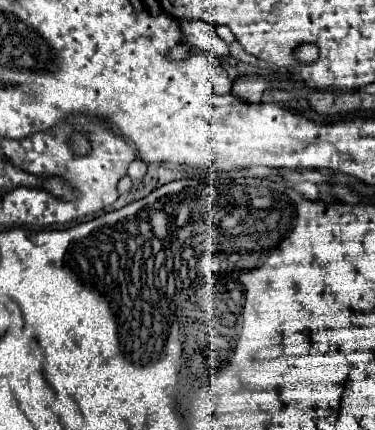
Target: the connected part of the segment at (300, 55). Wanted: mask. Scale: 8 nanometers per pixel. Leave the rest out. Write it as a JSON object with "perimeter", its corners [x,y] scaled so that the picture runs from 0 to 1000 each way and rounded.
{"perimeter":[[[811,102],[789,116],[795,144],[837,144],[848,135],[848,112],[837,102]]]}

